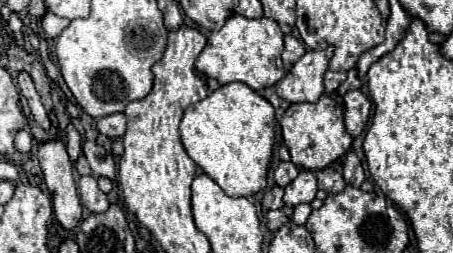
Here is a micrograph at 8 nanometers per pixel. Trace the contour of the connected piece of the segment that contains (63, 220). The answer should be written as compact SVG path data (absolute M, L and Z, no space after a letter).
M49 141L39 147L39 163L45 185L53 197L53 211L63 229L75 229L81 221L81 201L73 179L73 165L63 141Z

